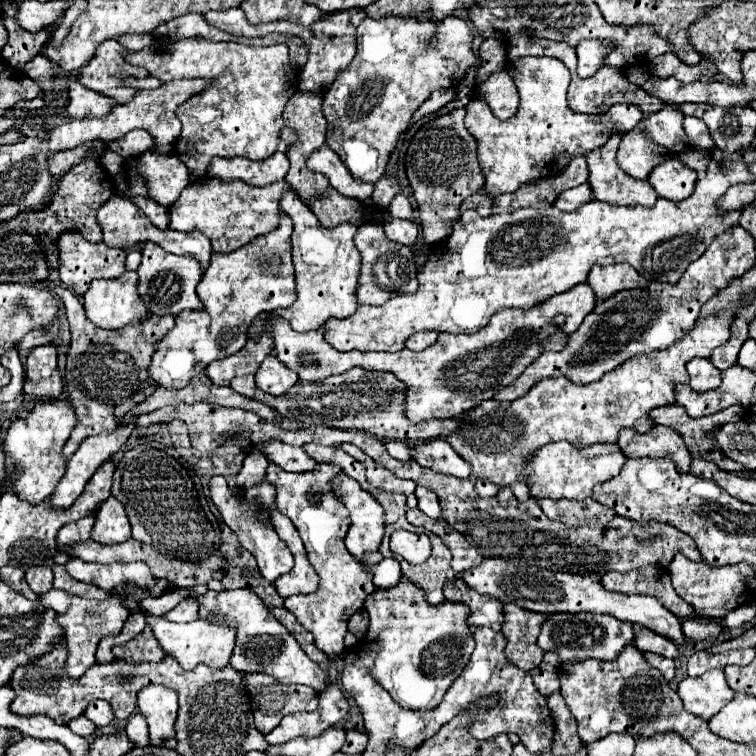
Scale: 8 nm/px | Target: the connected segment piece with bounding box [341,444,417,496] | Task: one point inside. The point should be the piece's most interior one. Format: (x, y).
(378, 475)

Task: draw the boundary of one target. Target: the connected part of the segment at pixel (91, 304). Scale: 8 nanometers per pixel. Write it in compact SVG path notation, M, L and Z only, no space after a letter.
M125 272L113 280L93 280L89 290L83 294L83 304L87 310L87 318L105 330L117 330L125 324L141 324L147 320L147 308L137 292L137 272Z

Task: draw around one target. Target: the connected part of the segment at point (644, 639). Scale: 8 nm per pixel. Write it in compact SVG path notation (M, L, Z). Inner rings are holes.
M641 628L635 634L633 646L639 652L655 652L655 654L661 654L665 658L677 658L679 656L679 648L671 640L665 640L663 636L659 636L647 628Z

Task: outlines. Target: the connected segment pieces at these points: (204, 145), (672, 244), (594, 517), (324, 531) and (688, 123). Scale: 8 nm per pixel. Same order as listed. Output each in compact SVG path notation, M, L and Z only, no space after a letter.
M187 38L163 48L143 48L137 52L125 50L123 58L133 66L145 68L161 82L177 78L211 80L207 90L177 108L183 132L175 144L175 154L191 174L205 176L215 156L265 160L277 152L279 132L285 126L281 114L289 98L297 92L297 78L289 66L285 44L243 46L235 42Z
M711 160L707 172L697 180L695 192L683 202L671 202L659 198L653 208L645 206L611 206L599 200L583 204L575 212L559 212L555 206L549 208L519 208L511 214L495 214L481 218L475 210L467 210L453 226L443 252L431 254L425 268L419 272L419 288L415 294L403 294L387 300L383 306L359 306L349 318L331 318L325 322L325 340L341 350L359 352L399 352L411 334L423 330L449 332L449 334L473 334L479 332L489 318L501 308L533 308L543 300L567 292L573 286L587 280L589 270L595 264L607 266L617 262L631 264L649 282L677 284L691 262L695 262L711 244L715 236L731 226L739 224L741 210L721 212L717 208L719 198L729 186L741 182L753 182L755 176L749 172L745 162L735 160Z
M593 498L587 500L539 500L541 510L545 512L547 518L559 520L569 526L585 526L585 524L605 524L609 522L615 512Z
M269 464L267 468L267 480L275 484L277 488L277 510L291 518L295 524L311 566L319 574L319 588L313 594L297 594L289 596L285 600L285 608L295 614L295 618L311 630L315 636L315 646L327 654L331 660L329 676L331 682L335 680L335 662L345 646L343 638L347 634L347 620L351 614L355 614L359 608L363 608L363 600L373 594L377 588L371 580L371 574L347 552L343 544L343 536L347 536L347 528L351 526L351 520L347 516L347 508L343 508L343 502L333 492L333 478L343 474L343 468L335 468L333 464L317 464L315 470L303 472L303 474L291 474L279 468L277 464Z
M685 116L683 128L691 148L699 148L699 152L711 154L715 150L715 142L709 136L709 128L703 124L703 120L693 116Z

